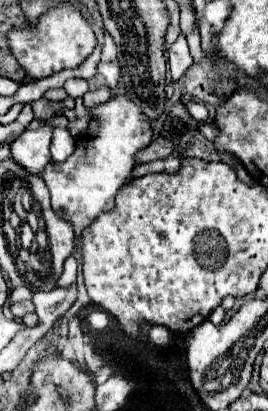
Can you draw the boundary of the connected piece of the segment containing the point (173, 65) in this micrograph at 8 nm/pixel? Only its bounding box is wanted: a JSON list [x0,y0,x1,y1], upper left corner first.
[168,33,193,81]

